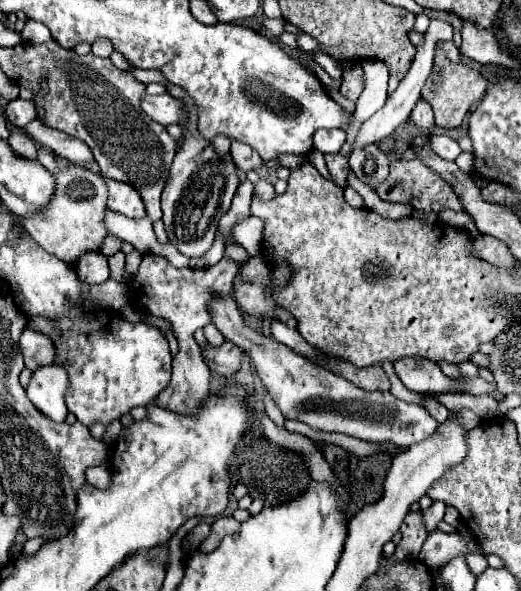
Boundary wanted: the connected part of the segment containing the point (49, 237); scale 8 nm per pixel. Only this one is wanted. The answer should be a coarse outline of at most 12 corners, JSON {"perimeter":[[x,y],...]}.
{"perimeter":[[59,164],[29,236],[65,264],[107,236],[101,174]]}

